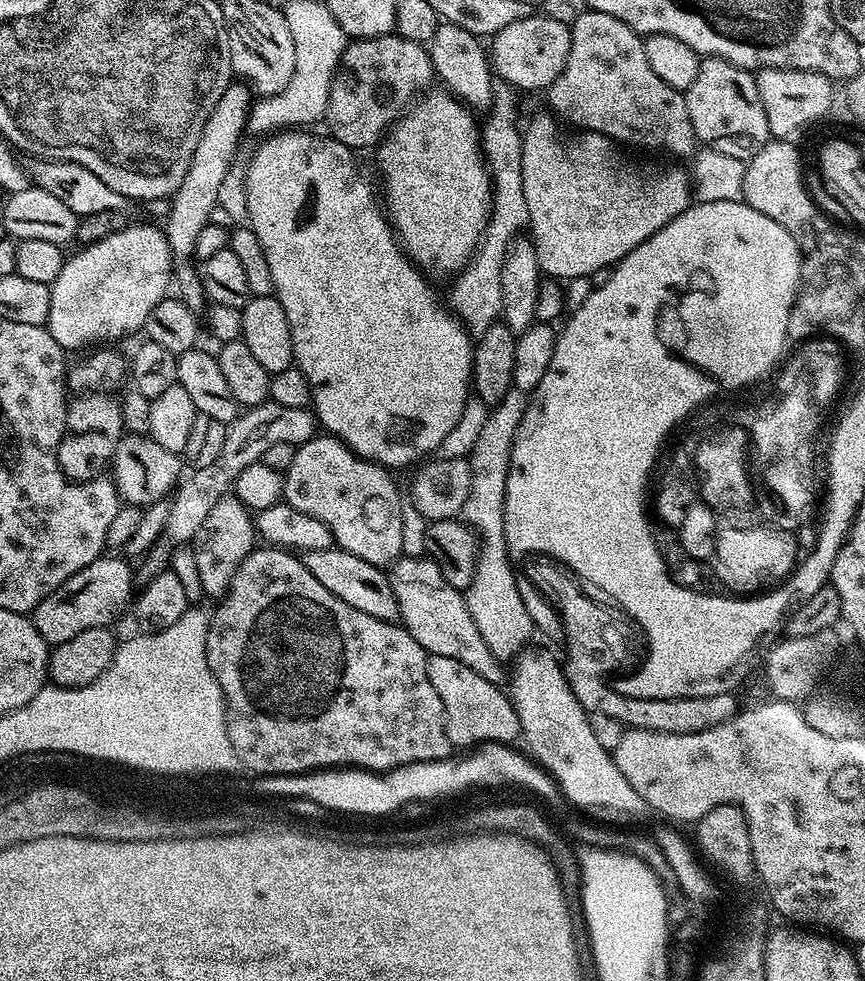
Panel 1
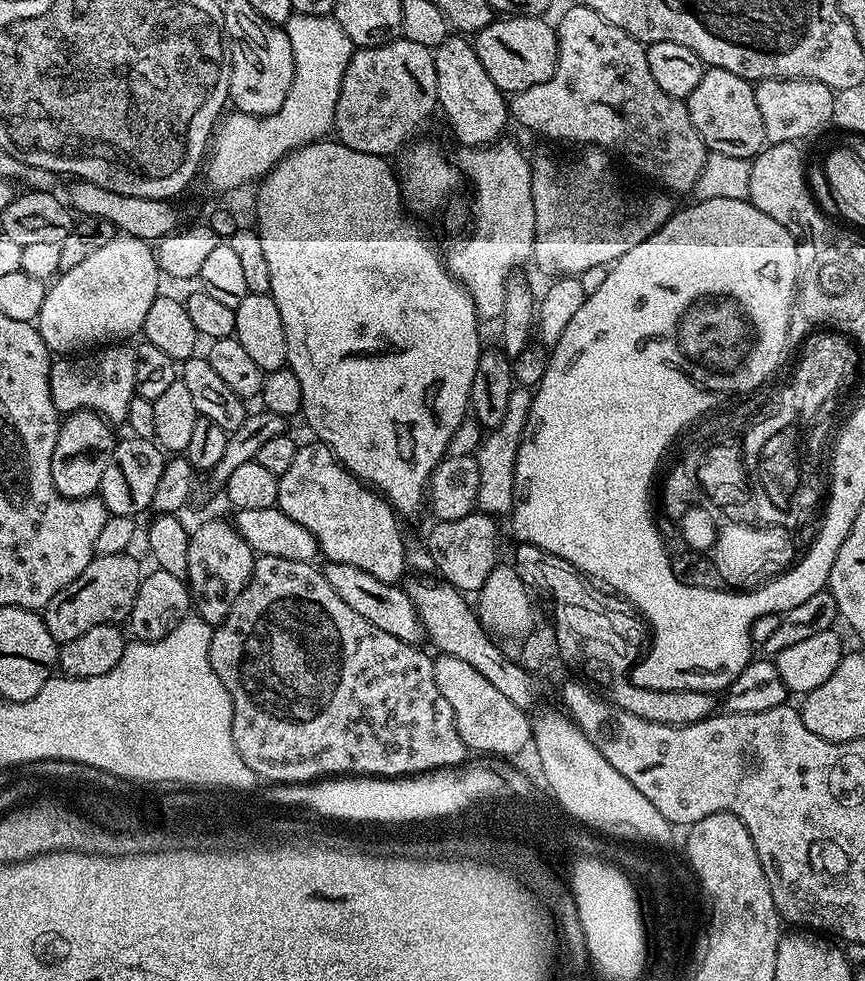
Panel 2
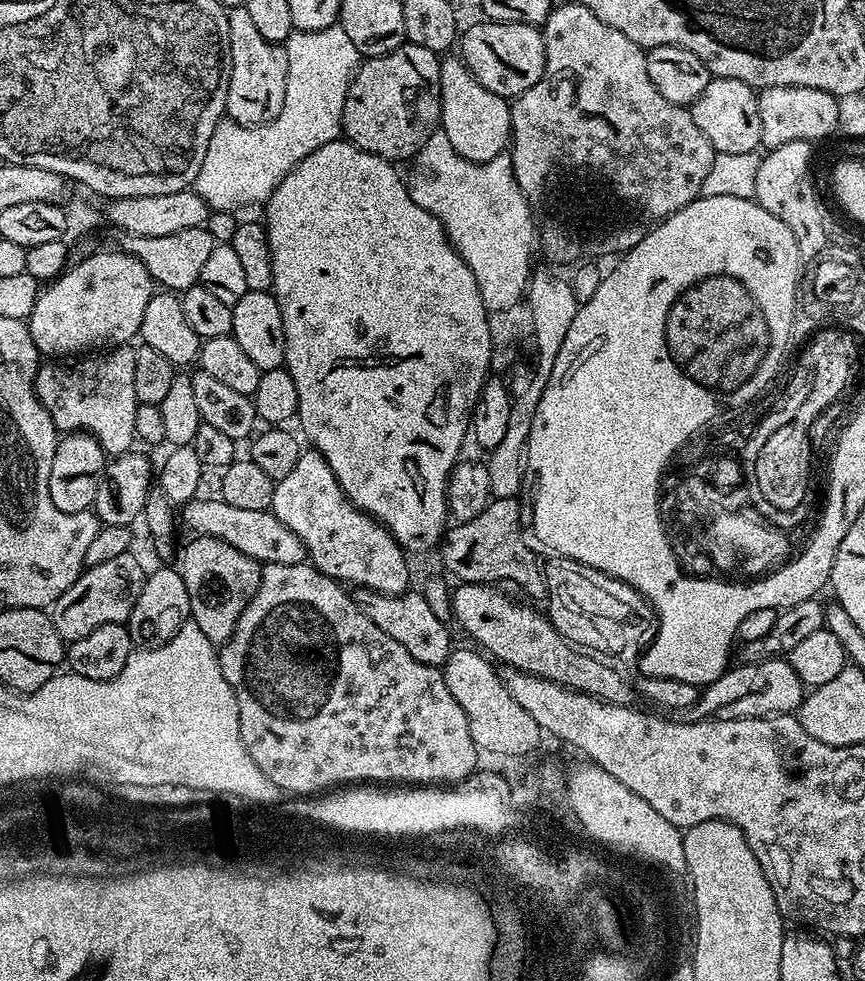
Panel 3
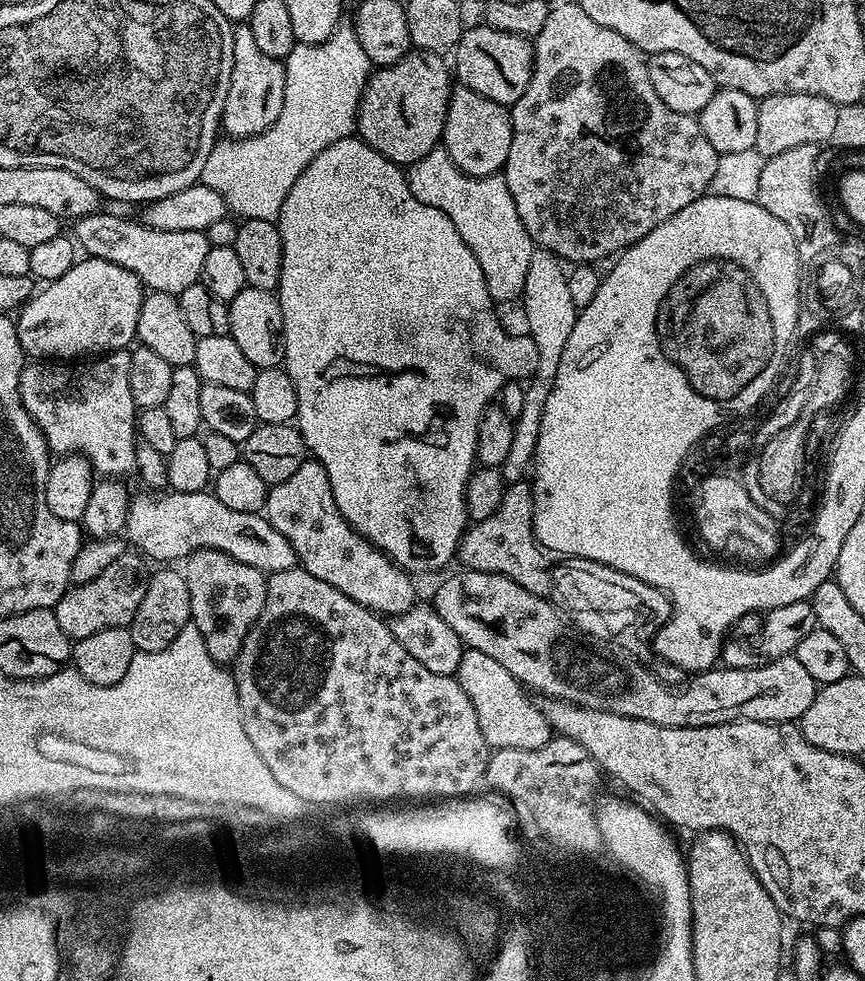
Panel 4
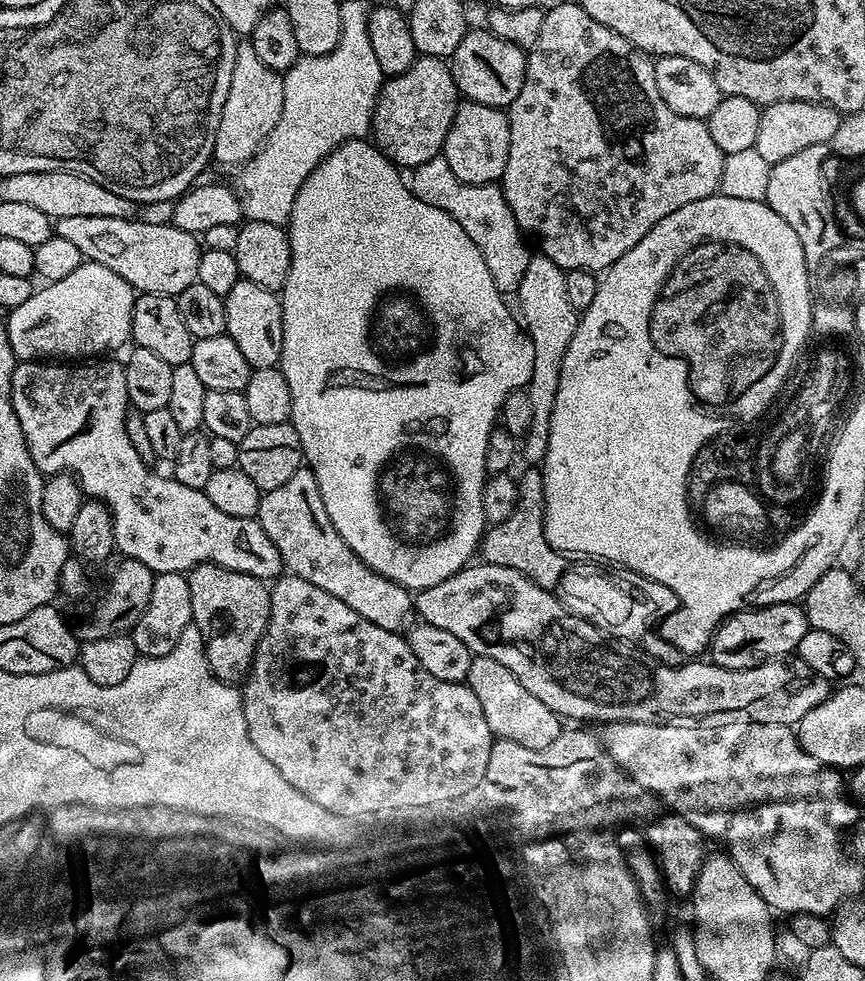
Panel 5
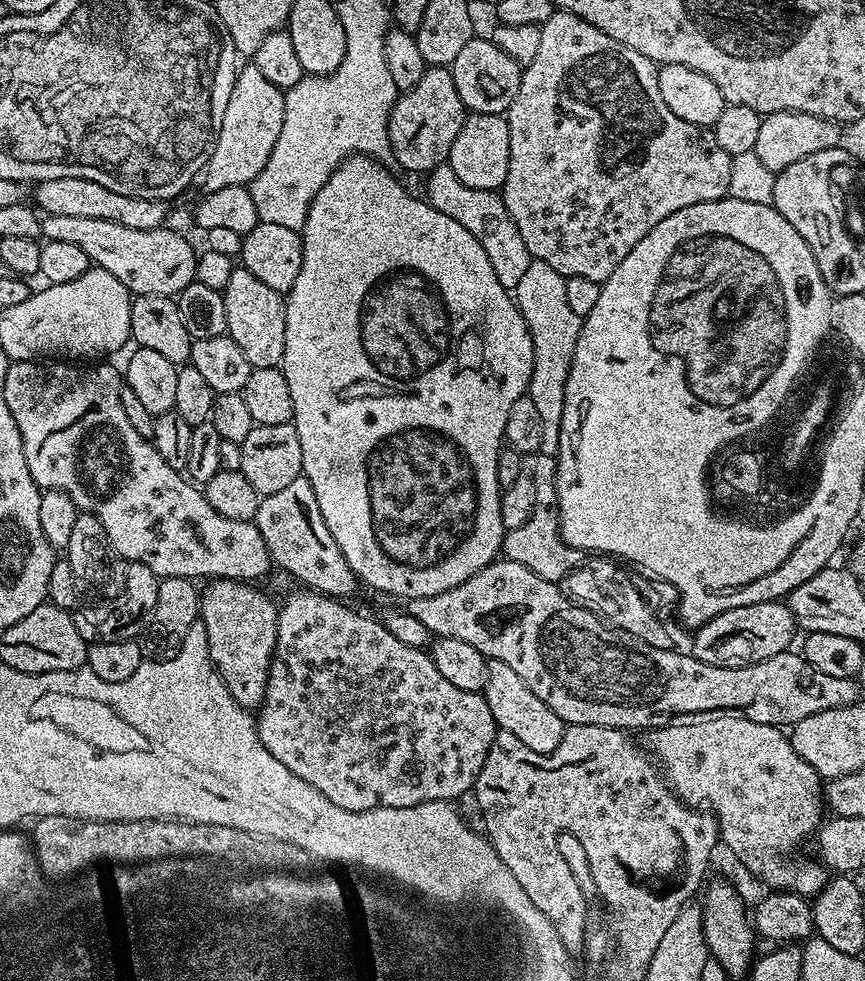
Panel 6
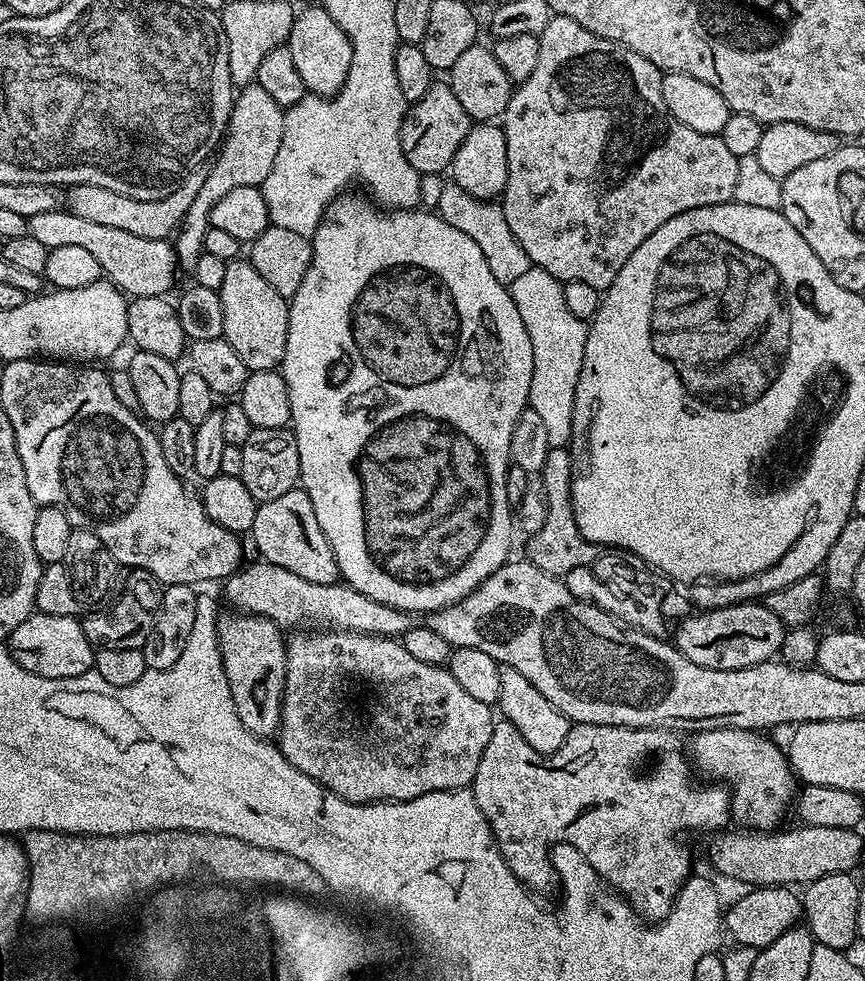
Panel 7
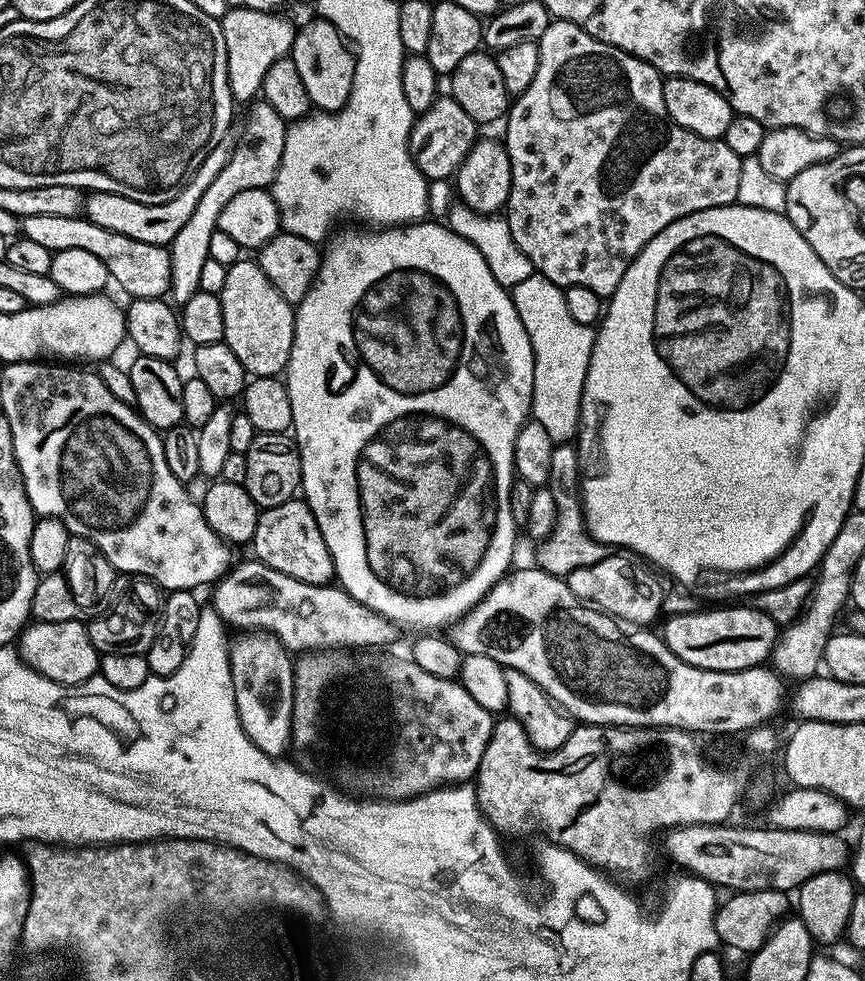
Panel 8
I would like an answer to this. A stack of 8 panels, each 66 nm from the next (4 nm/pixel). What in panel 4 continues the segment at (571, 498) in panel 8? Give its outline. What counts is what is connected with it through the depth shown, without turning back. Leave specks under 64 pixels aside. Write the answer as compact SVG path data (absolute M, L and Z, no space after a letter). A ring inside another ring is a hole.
M523 479L505 487L502 502L490 518L477 520L464 529L455 559L458 564L460 560L461 569L484 572L490 578L505 576L505 581L522 586L522 590L548 598L552 595L552 568L544 565L543 555L545 553L537 544L532 530L532 486Z

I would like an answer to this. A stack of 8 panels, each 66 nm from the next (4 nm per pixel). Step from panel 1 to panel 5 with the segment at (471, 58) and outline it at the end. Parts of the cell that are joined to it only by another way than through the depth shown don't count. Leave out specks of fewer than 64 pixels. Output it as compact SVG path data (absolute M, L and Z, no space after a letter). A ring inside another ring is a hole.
M464 100L456 105L454 122L450 122L450 134L446 134L444 160L454 170L456 177L467 184L495 184L503 181L506 158L510 158L510 122L507 111L494 106L482 106L482 102Z

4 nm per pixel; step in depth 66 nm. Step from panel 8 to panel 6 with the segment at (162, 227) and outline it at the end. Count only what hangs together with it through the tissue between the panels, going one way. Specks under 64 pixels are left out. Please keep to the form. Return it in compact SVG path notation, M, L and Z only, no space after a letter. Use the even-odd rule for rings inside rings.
M54 178L41 180L35 185L35 207L44 214L67 214L78 218L102 218L118 226L130 226L130 230L150 230L159 228L168 216L169 201L147 200L130 194L118 194L98 182L86 178Z

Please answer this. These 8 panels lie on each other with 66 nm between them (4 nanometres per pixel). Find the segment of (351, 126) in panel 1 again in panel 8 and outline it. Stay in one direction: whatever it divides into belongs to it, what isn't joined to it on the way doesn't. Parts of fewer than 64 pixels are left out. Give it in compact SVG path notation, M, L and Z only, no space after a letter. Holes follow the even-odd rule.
M444 94L436 99L430 110L415 117L408 148L411 149L416 165L427 180L451 181L462 166L466 154L470 154L470 150L476 145L476 132L478 125L474 118L470 118L470 114L466 114L466 110L462 110L462 106L458 106L458 102L452 99L451 95Z

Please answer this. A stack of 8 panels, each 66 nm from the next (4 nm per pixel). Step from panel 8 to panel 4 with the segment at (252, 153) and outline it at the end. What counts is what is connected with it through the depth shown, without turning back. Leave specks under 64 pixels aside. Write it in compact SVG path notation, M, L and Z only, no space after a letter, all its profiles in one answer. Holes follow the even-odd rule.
M247 26L232 29L234 66L230 70L230 90L226 94L222 128L229 137L241 140L262 134L282 114L286 94L286 74L281 61L269 58L258 47L258 41Z

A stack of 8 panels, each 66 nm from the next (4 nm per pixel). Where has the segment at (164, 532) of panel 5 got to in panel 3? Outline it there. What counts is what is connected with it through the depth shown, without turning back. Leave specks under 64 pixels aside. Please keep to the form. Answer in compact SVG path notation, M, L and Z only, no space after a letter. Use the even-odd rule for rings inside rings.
M112 346L99 354L84 354L67 362L41 363L36 372L36 396L61 433L90 432L109 457L119 456L133 447L136 435L135 357L135 347ZM196 498L191 503L183 505L182 524L183 527L185 524L189 528L192 536L209 536L222 542L230 542L234 550L259 560L261 565L302 564L306 560L304 543L298 538L298 534L282 526L282 522L278 522L278 518L270 510L241 510L219 498Z

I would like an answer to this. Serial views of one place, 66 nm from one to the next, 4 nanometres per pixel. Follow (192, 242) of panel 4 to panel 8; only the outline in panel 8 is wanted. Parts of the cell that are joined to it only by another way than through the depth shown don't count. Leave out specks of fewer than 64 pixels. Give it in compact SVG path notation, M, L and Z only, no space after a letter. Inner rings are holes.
M30 214L19 217L20 232L26 238L46 246L52 253L62 250L87 250L102 258L113 285L117 284L132 298L164 298L172 287L170 278L170 251L165 246L150 246L150 242L137 242L126 234L114 234L106 226L98 226L84 216L57 218L50 214Z

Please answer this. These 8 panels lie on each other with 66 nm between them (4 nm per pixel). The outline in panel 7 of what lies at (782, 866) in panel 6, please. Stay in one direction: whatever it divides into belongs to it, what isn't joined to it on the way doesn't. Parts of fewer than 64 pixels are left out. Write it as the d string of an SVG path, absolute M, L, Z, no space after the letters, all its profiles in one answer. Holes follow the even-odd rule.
M727 726L705 728L708 729L693 738L692 752L690 748L690 760L695 771L705 772L713 781L723 782L734 789L730 800L730 816L733 821L740 823L737 825L748 830L775 829L784 811L787 808L789 811L798 792L798 780L788 762L785 749L781 745L779 748L771 744L764 737L767 735L756 730Z

